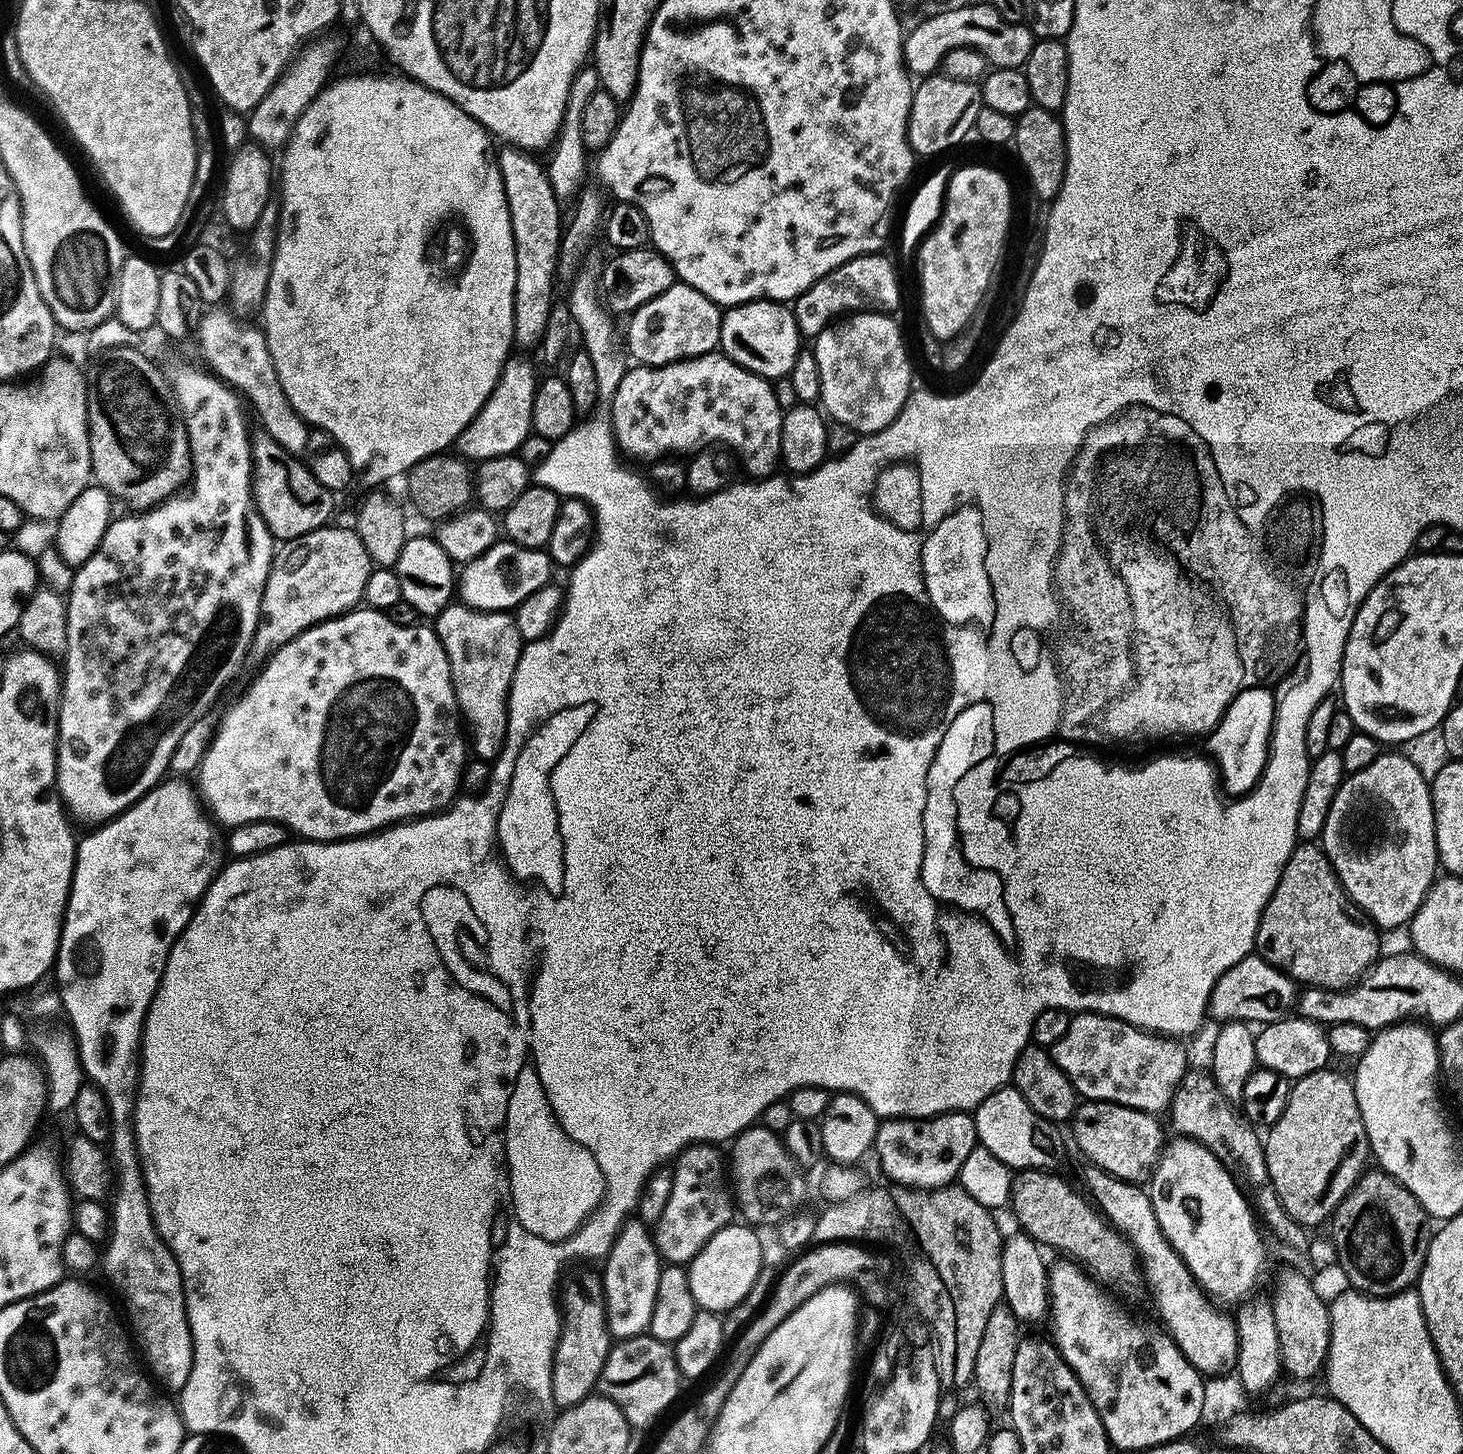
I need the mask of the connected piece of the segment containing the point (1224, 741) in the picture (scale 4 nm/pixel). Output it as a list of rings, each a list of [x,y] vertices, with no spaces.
[[[1248,692],[1242,698],[1236,698],[1233,707],[1222,710],[1222,722],[1214,730],[1208,732],[1206,738],[1193,739],[1193,758],[1200,760],[1210,770],[1214,786],[1220,790],[1225,803],[1234,805],[1244,804],[1256,797],[1256,792],[1264,788],[1264,780],[1268,780],[1268,768],[1272,768],[1272,760],[1276,760],[1276,732],[1280,724],[1276,722],[1278,716],[1278,696],[1272,696],[1270,692]]]

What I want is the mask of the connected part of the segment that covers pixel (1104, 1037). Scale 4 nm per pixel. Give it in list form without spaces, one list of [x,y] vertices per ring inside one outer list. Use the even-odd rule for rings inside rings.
[[[1096,1012],[1073,1015],[1070,1030],[1066,1030],[1062,1042],[1055,1044],[1050,1053],[1053,1062],[1066,1074],[1085,1101],[1101,1100],[1112,1104],[1112,1016],[1100,1016]]]

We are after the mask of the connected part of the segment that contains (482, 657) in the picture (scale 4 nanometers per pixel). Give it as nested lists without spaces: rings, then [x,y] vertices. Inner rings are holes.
[[[465,607],[460,616],[460,628],[448,628],[448,616],[437,616],[434,631],[448,652],[448,661],[452,663],[452,681],[456,691],[456,701],[460,703],[463,723],[470,729],[470,748],[487,762],[495,762],[504,748],[508,737],[508,695],[512,693],[514,674],[518,670],[520,653],[526,643],[519,634],[519,628],[511,615],[502,612],[480,612]]]

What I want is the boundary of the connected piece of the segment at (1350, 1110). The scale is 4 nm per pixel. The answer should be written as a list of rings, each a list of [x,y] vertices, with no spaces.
[[[1332,1071],[1315,1072],[1291,1085],[1285,1113],[1275,1125],[1267,1129],[1264,1140],[1266,1166],[1269,1167],[1272,1185],[1277,1190],[1286,1213],[1307,1230],[1314,1230],[1319,1224],[1327,1225],[1331,1221],[1338,1206],[1346,1203],[1354,1186],[1369,1171],[1370,1161],[1373,1159],[1371,1142],[1368,1141],[1353,1081]]]

